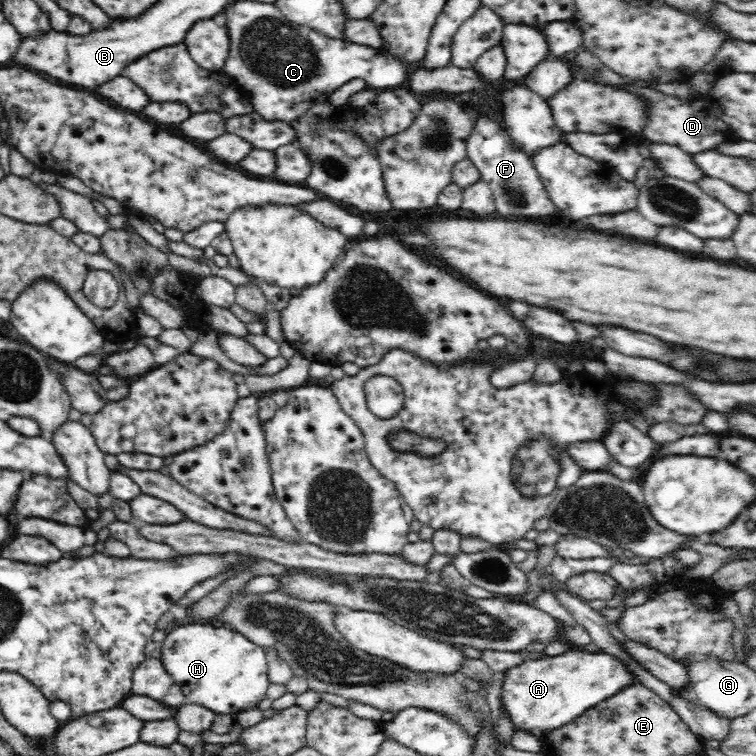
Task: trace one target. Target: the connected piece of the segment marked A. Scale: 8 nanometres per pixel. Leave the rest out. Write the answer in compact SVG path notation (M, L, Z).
M571 649L557 656L524 660L522 664L508 668L499 676L503 679L502 707L506 707L510 714L512 728L526 729L538 738L574 722L589 708L602 704L610 696L638 682L624 661L602 650L591 653Z

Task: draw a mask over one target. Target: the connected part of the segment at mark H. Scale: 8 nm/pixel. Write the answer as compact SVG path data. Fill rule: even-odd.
M200 623L183 624L167 634L165 640L158 646L161 649L159 659L164 670L171 676L173 682L181 687L186 701L192 704L202 705L216 714L238 714L258 707L258 703L266 697L266 689L270 683L266 651L232 628Z

